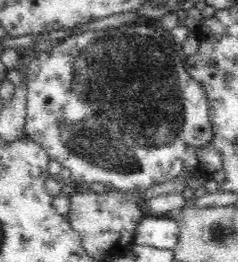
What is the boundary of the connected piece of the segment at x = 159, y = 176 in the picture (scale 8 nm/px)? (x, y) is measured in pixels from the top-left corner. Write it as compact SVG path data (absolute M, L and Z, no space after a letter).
M126 23L125 25L121 25L119 27L109 27L101 30L94 31L85 31L81 34L70 35L68 38L65 38L63 41L58 43L50 51L36 51L32 56L27 56L26 58L21 58L19 65L20 68L24 69L25 77L27 80L27 110L26 110L26 118L25 118L25 126L24 130L26 131L26 136L30 140L41 144L45 151L49 154L51 159L56 159L60 164L62 164L62 168L66 167L71 171L70 182L77 188L87 188L88 186L92 186L93 184L104 182L104 184L112 184L114 185L113 190L118 190L122 192L141 192L146 193L146 190L150 188L150 186L154 186L154 184L162 184L162 182L168 182L170 180L176 180L176 178L183 178L185 176L186 180L189 177L196 176L199 177L204 168L199 166L198 157L196 157L196 150L198 148L203 148L204 146L210 146L212 144L212 140L214 140L214 131L212 128L212 123L210 122L209 117L209 103L207 102L207 94L204 90L204 87L197 80L194 80L190 73L186 71L184 56L181 54L178 47L174 45L173 42L170 42L162 35L161 29L151 26L151 24L144 24L136 26L135 24Z

